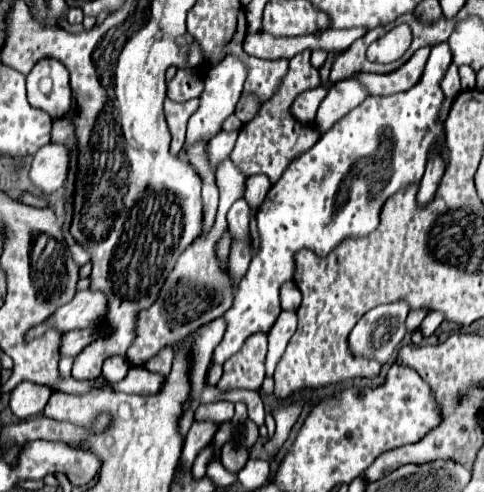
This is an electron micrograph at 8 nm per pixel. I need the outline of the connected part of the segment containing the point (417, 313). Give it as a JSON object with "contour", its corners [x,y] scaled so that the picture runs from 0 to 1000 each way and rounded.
{"contour":[[[849,630],[839,648],[839,669],[841,675],[851,677],[853,673],[866,669],[870,654],[886,636],[886,630]]]}

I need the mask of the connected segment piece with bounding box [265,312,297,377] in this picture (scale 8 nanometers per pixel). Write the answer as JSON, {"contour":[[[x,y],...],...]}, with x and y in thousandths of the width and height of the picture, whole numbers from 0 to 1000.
{"contour":[[[581,634],[576,646],[568,650],[568,659],[564,659],[552,681],[550,766],[564,766],[572,738],[581,732],[581,724],[589,715],[589,703],[593,703],[597,687],[605,683],[610,667],[614,667],[614,642],[610,642],[610,634]]]}

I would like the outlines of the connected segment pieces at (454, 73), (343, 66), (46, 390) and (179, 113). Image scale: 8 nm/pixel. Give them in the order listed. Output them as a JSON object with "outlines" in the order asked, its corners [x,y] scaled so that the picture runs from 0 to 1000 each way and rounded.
{"outlines":[[[[934,128],[915,159],[915,187],[924,191],[928,203],[936,203],[948,183],[952,183],[952,175],[948,175],[946,136]]],[[[783,53],[775,61],[762,61],[754,73],[746,73],[742,81],[733,81],[717,102],[700,106],[688,138],[684,138],[684,167],[700,167],[713,159],[725,159],[733,146],[779,146],[779,150],[800,150],[812,146],[829,134],[829,122],[808,126],[808,130],[771,130],[754,118],[754,102],[767,85],[775,85],[787,69],[804,65],[804,53]]],[[[43,776],[23,797],[23,833],[35,850],[60,850],[89,837],[107,801],[101,785],[85,785],[72,776]]],[[[349,199],[341,203],[341,240],[349,252],[349,268],[353,268],[353,313],[357,317],[366,317],[378,297],[386,244],[407,224],[407,215],[411,215],[411,199],[399,199],[386,207],[357,207]]]]}

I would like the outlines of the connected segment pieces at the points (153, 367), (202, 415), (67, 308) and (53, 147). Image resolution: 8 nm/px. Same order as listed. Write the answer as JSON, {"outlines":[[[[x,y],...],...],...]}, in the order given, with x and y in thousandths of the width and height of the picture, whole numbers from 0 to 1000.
{"outlines":[[[[337,707],[324,724],[316,724],[300,748],[312,756],[329,756],[337,764],[345,764],[353,756],[353,740],[357,740],[357,711],[353,707]]],[[[452,815],[415,821],[403,837],[403,854],[434,854],[444,860],[475,858],[486,839],[486,821],[473,815]]],[[[171,589],[171,593],[159,593],[147,614],[138,614],[122,630],[114,630],[93,654],[85,654],[81,663],[68,663],[52,687],[56,691],[81,687],[97,671],[138,675],[138,671],[155,671],[155,667],[200,663],[200,659],[209,659],[217,634],[221,634],[221,614],[217,614],[213,598]]],[[[93,293],[68,321],[60,362],[89,394],[110,394],[134,370],[138,333],[143,313],[130,293]]]]}

